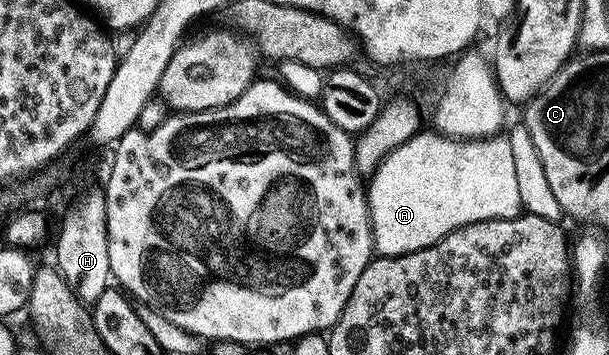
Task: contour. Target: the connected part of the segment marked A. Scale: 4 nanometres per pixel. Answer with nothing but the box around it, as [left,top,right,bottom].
[366,130,522,256]

